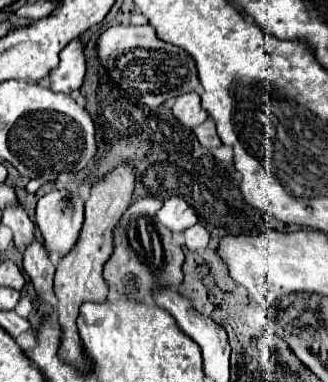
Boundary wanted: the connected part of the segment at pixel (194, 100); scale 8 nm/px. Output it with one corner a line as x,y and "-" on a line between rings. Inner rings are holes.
196,92
178,96
176,104
172,108
172,114
182,126
188,126
188,128
202,124
208,118
206,110
202,110
202,106
200,106
200,96

